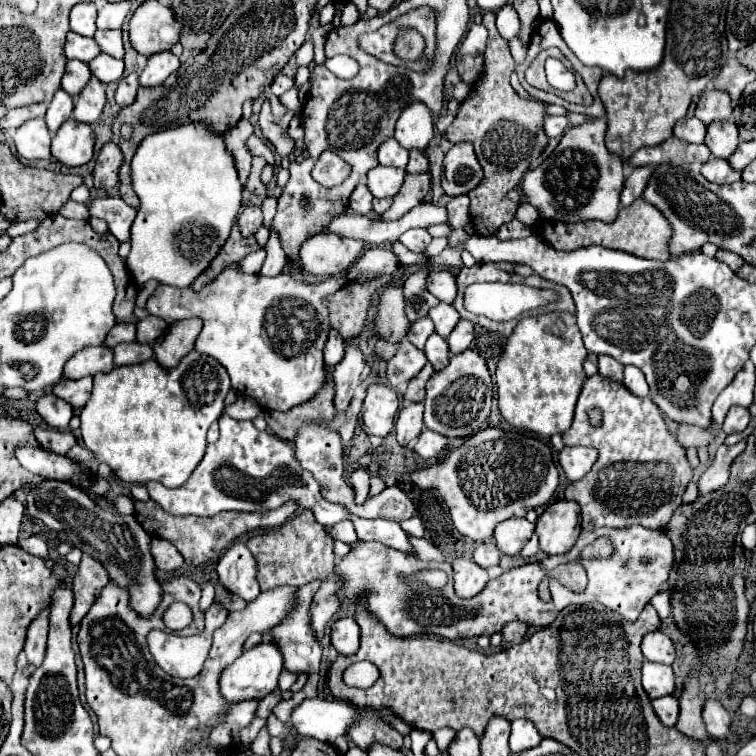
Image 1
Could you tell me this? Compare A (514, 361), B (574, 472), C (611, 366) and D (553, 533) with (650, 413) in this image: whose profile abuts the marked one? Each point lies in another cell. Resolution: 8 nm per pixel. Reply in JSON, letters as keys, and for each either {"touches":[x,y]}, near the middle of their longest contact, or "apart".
{"A":{"touches":[575,405]},"B":{"touches":[593,463]},"C":{"touches":[609,377]},"D":{"touches":[580,509]}}

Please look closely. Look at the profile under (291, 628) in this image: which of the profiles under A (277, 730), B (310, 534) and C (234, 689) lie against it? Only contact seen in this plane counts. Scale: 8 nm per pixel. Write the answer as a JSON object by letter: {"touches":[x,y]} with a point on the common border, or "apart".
{"A":{"touches":[280,720]},"B":{"touches":[309,582]},"C":{"touches":[278,649]}}

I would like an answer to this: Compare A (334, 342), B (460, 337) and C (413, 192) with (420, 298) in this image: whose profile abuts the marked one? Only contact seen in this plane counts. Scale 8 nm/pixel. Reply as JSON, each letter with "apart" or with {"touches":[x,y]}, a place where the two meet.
{"A":"apart","B":"apart","C":"apart"}

